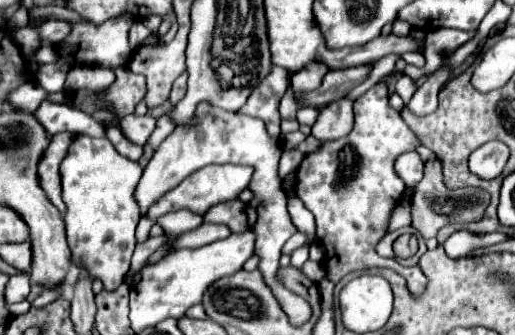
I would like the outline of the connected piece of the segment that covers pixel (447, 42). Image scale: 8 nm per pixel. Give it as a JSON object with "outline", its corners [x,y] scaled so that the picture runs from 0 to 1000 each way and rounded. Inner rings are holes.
{"outline":[[[852,84],[833,93],[823,116],[821,164],[827,173],[827,200],[823,206],[808,206],[806,197],[790,191],[784,221],[810,239],[819,227],[835,224],[835,212],[843,212],[843,200],[854,194],[854,158],[858,146],[885,146],[909,116],[917,116],[920,99],[901,99],[901,93],[878,93],[870,84]]]}

